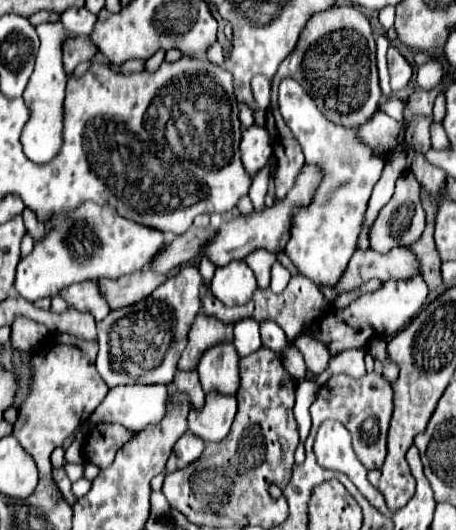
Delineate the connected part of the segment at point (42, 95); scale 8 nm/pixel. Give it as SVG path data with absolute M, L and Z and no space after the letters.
M44 22L36 26L36 32L40 36L40 50L36 56L36 68L34 74L26 86L24 102L30 108L32 116L22 132L22 146L24 154L38 164L46 164L58 154L62 146L62 102L64 102L64 90L66 90L66 72L62 64L62 46L66 38L74 38L74 34L66 32L66 28L60 22Z

